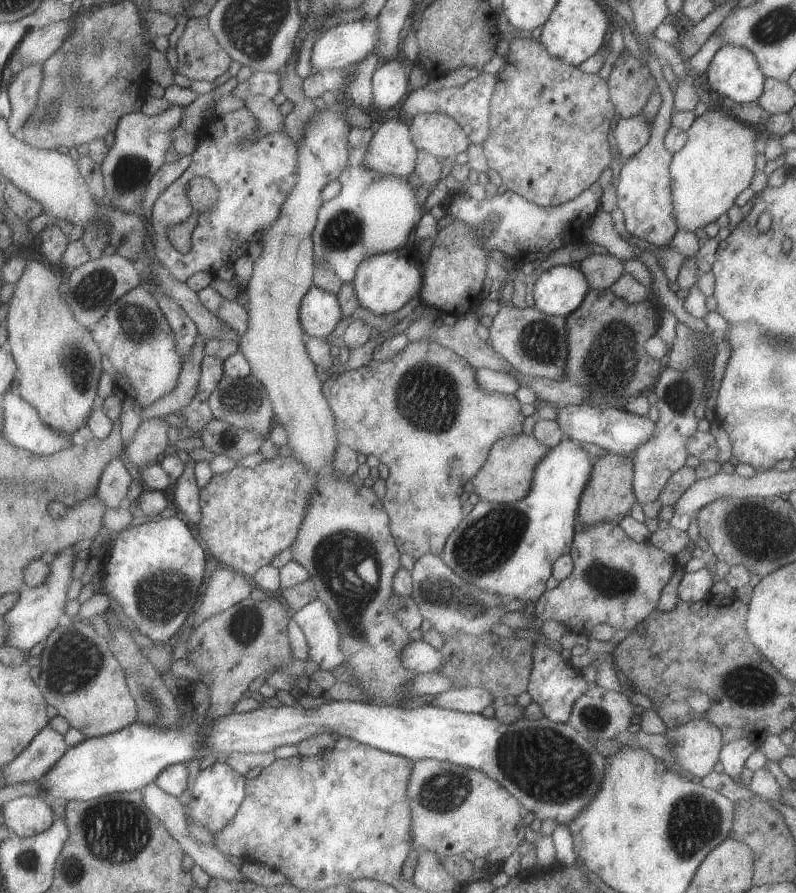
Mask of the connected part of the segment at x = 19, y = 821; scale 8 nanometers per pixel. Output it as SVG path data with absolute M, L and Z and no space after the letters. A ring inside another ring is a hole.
M34 795L14 799L2 812L10 831L23 837L33 837L49 831L57 821L52 803Z

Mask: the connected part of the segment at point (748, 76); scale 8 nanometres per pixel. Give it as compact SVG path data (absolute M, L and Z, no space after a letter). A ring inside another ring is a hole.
M724 45L714 55L702 80L722 97L746 104L760 98L766 79L750 50L740 45Z

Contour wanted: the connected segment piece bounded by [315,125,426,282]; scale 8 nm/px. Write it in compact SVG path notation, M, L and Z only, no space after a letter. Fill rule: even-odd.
M379 126L370 128L353 127L350 133L351 161L349 167L341 176L343 191L334 200L324 203L315 230L315 256L318 261L330 263L331 267L345 280L355 281L361 264L371 256L396 252L412 245L417 228L426 216L424 205L418 200L418 189L408 180L408 177L398 175L383 175L367 165L367 158Z

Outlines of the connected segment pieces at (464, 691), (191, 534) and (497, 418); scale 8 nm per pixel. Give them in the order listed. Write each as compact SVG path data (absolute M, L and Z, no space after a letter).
M456 686L439 694L432 705L465 713L480 713L488 706L496 707L496 700L487 688Z
M181 513L177 517L162 519L161 521L147 521L144 524L136 525L135 527L131 527L130 530L122 532L116 539L114 549L105 557L103 572L105 583L107 584L107 595L110 601L113 602L114 598L116 598L121 603L123 610L126 611L128 622L131 622L137 631L151 638L156 645L166 644L186 624L186 620L190 618L192 612L195 612L194 610L196 610L197 606L200 606L202 600L200 590L204 586L206 568L208 568L208 552L202 546L202 542L198 540L197 533L196 526L192 525Z
M422 339L411 342L402 352L399 352L394 358L386 362L373 359L359 369L340 372L340 376L337 377L335 375L325 377L325 395L329 398L334 414L337 416L338 443L354 447L358 452L362 452L365 455L373 454L390 468L390 477L387 479L389 493L384 501L391 516L393 533L403 554L411 554L418 561L428 553L435 555L445 554L450 537L458 530L458 526L461 526L462 522L464 522L464 516L466 516L466 512L464 512L466 510L464 508L464 496L462 496L466 484L480 474L480 471L491 457L494 445L500 439L521 435L524 432L526 414L522 412L523 402L516 395L486 391L478 382L478 373L479 369L466 357L460 356L453 348L447 347L434 339Z

